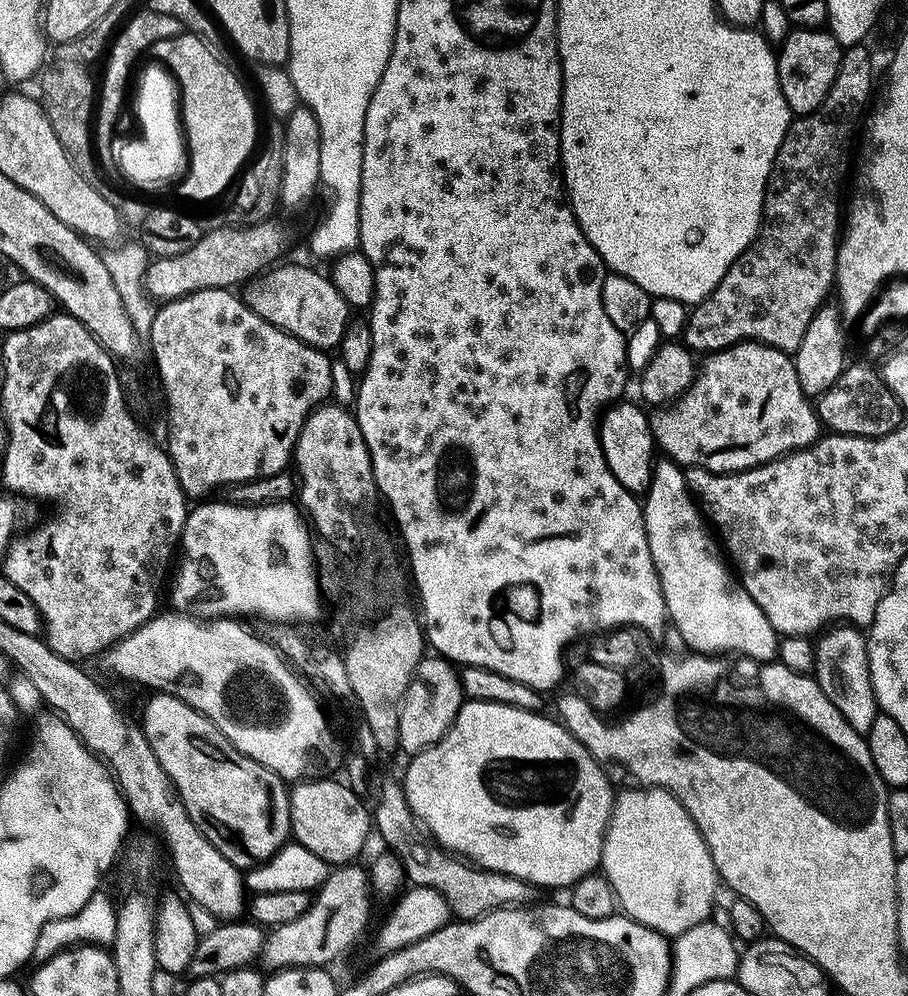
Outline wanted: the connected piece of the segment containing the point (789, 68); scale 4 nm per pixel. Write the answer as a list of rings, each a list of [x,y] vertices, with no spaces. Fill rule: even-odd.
[[[796,28],[779,45],[780,85],[793,117],[809,116],[824,107],[840,73],[844,53],[845,49],[841,48],[832,33],[819,28]]]

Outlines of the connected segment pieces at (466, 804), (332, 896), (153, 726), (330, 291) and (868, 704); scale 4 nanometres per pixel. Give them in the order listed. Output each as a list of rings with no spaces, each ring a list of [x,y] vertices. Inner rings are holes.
[[[477,700],[465,703],[454,727],[432,748],[411,757],[412,765],[409,766],[408,773],[402,777],[402,783],[410,810],[420,819],[421,824],[428,829],[428,835],[440,847],[461,858],[467,858],[477,868],[483,868],[486,872],[513,876],[528,884],[535,884],[540,890],[544,888],[568,890],[582,878],[593,875],[601,867],[604,858],[604,840],[608,837],[608,827],[612,821],[612,810],[616,807],[617,793],[612,792],[612,784],[608,781],[609,773],[604,765],[593,758],[590,750],[586,750],[586,746],[582,746],[582,742],[578,742],[578,738],[574,738],[565,725],[555,719],[547,720],[546,717],[547,715],[538,712],[527,712],[501,704],[487,704]]]
[[[340,866],[330,875],[319,892],[313,899],[313,904],[295,922],[287,926],[273,929],[265,939],[264,952],[261,956],[261,963],[266,964],[269,971],[284,971],[288,968],[326,968],[330,962],[342,957],[367,930],[372,918],[372,900],[374,901],[371,889],[371,880],[367,869],[361,866]]]
[[[156,694],[152,696],[153,700],[149,702],[144,708],[144,720],[142,719],[142,727],[146,738],[153,747],[154,755],[162,764],[162,769],[165,770],[169,778],[172,779],[172,784],[180,796],[181,801],[185,804],[186,810],[189,811],[190,818],[197,824],[198,830],[205,835],[205,838],[220,851],[225,858],[227,858],[239,870],[251,870],[258,864],[265,864],[270,858],[274,858],[274,854],[278,854],[284,848],[285,844],[289,843],[292,836],[292,815],[290,814],[290,806],[292,805],[292,798],[290,795],[290,788],[287,783],[280,779],[275,773],[266,766],[260,765],[256,761],[252,761],[246,754],[242,754],[227,740],[226,736],[222,734],[218,726],[210,720],[210,718],[203,715],[196,709],[192,709],[184,701],[180,701],[176,697]]]
[[[288,264],[285,268],[279,268],[269,271],[266,280],[260,278],[247,285],[246,303],[249,310],[278,330],[322,353],[331,353],[331,348],[332,351],[339,349],[348,333],[348,325],[353,323],[354,310],[346,298],[342,298],[338,286],[334,286],[334,282],[325,273],[323,276],[300,264]]]
[[[833,626],[815,641],[815,646],[816,683],[826,694],[826,698],[834,702],[834,706],[838,706],[838,714],[842,714],[846,722],[850,722],[850,726],[858,730],[860,736],[867,737],[874,722],[882,715],[872,685],[867,635],[861,629],[851,626]]]

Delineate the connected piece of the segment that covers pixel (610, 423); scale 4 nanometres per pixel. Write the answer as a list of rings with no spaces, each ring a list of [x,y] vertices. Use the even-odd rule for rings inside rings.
[[[617,402],[605,411],[598,429],[600,433],[600,445],[604,451],[606,466],[610,466],[610,474],[614,474],[614,478],[618,478],[618,482],[622,482],[622,486],[628,492],[644,494],[647,493],[648,487],[652,485],[652,475],[655,474],[658,463],[656,439],[652,433],[652,421],[649,413],[644,413],[643,410],[645,411],[645,409],[639,403],[636,403],[637,405],[624,403]]]

